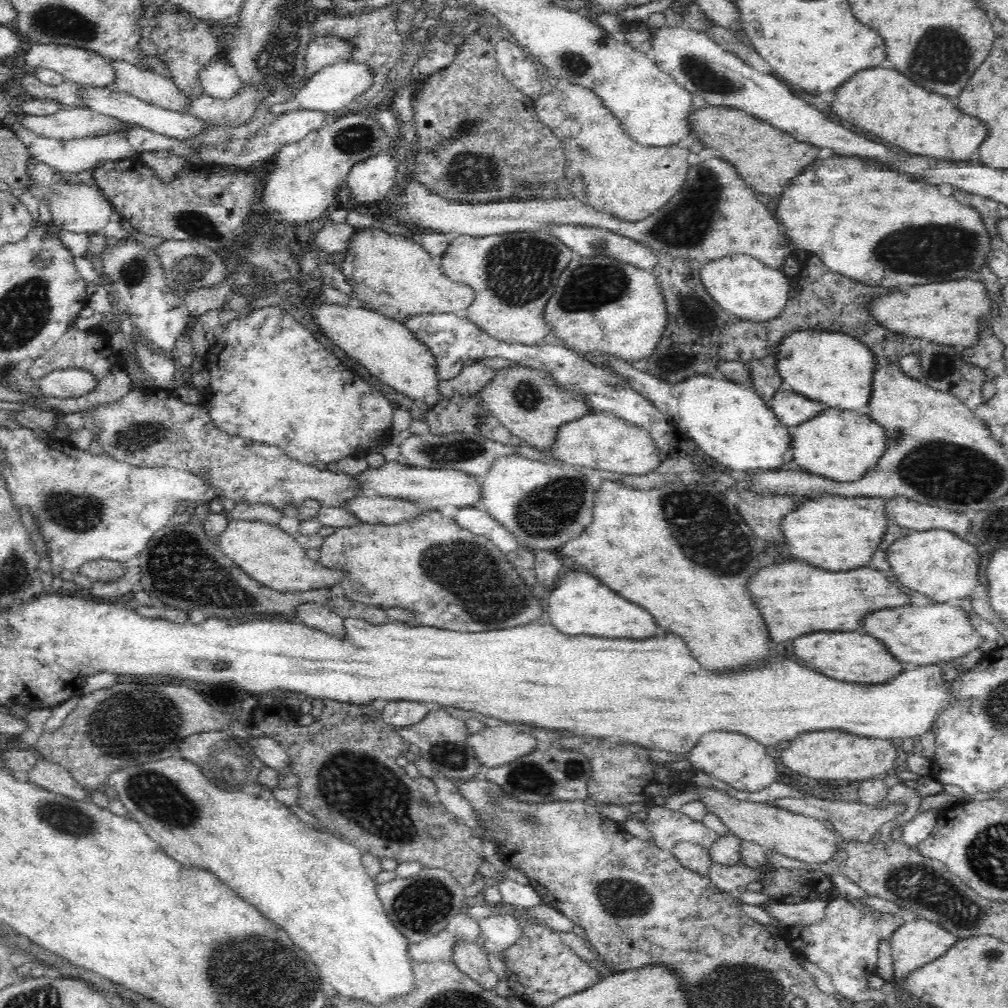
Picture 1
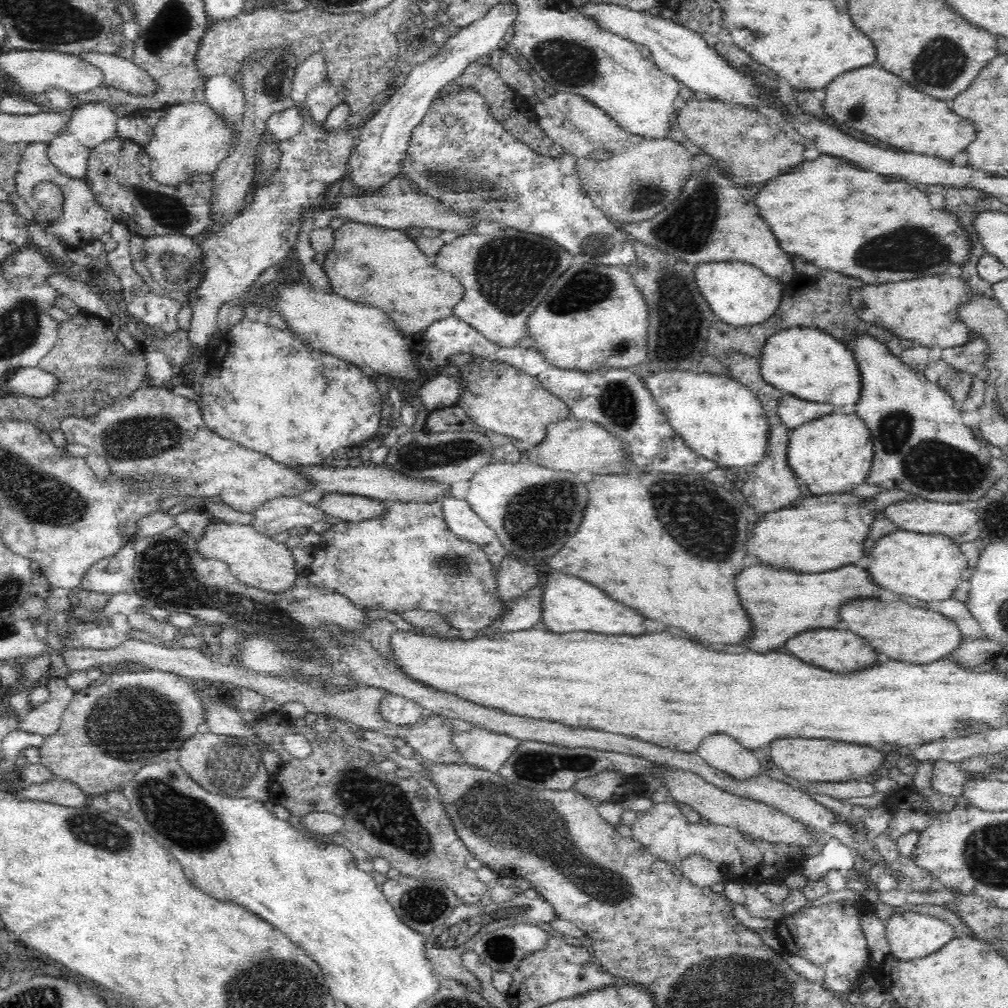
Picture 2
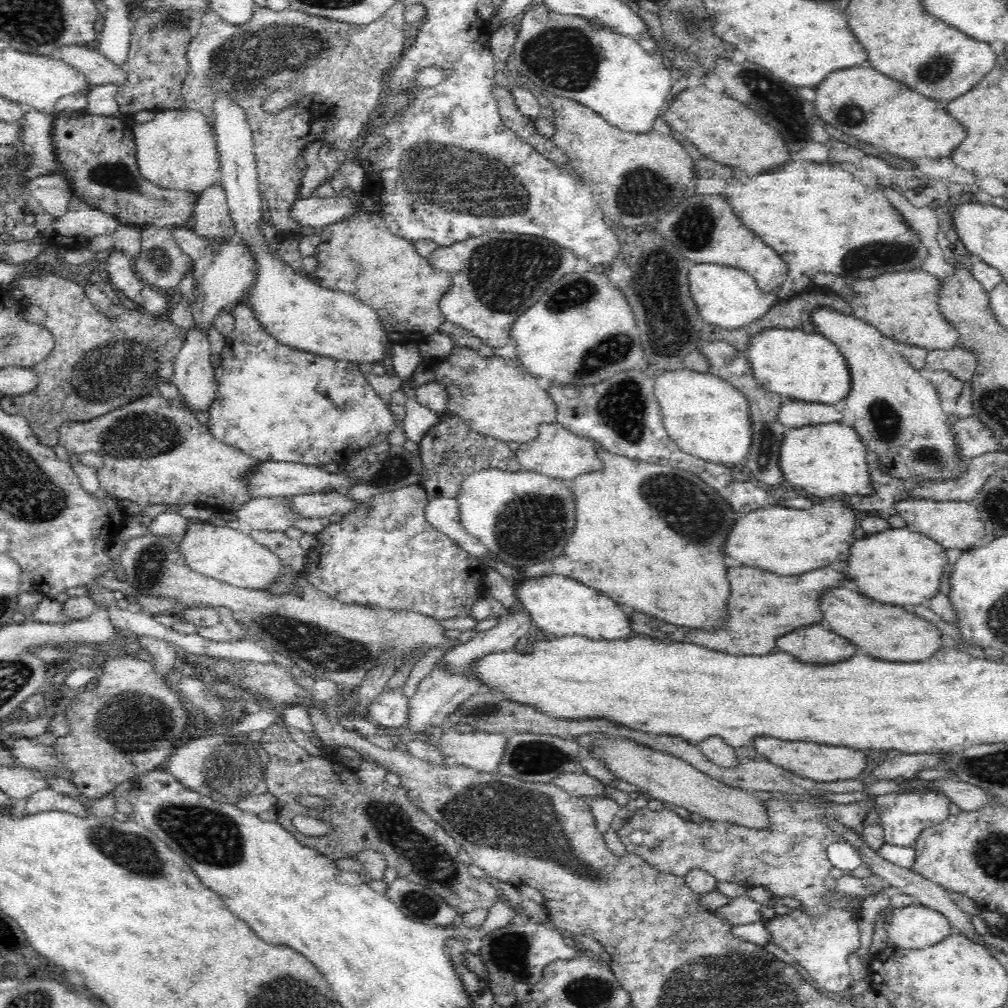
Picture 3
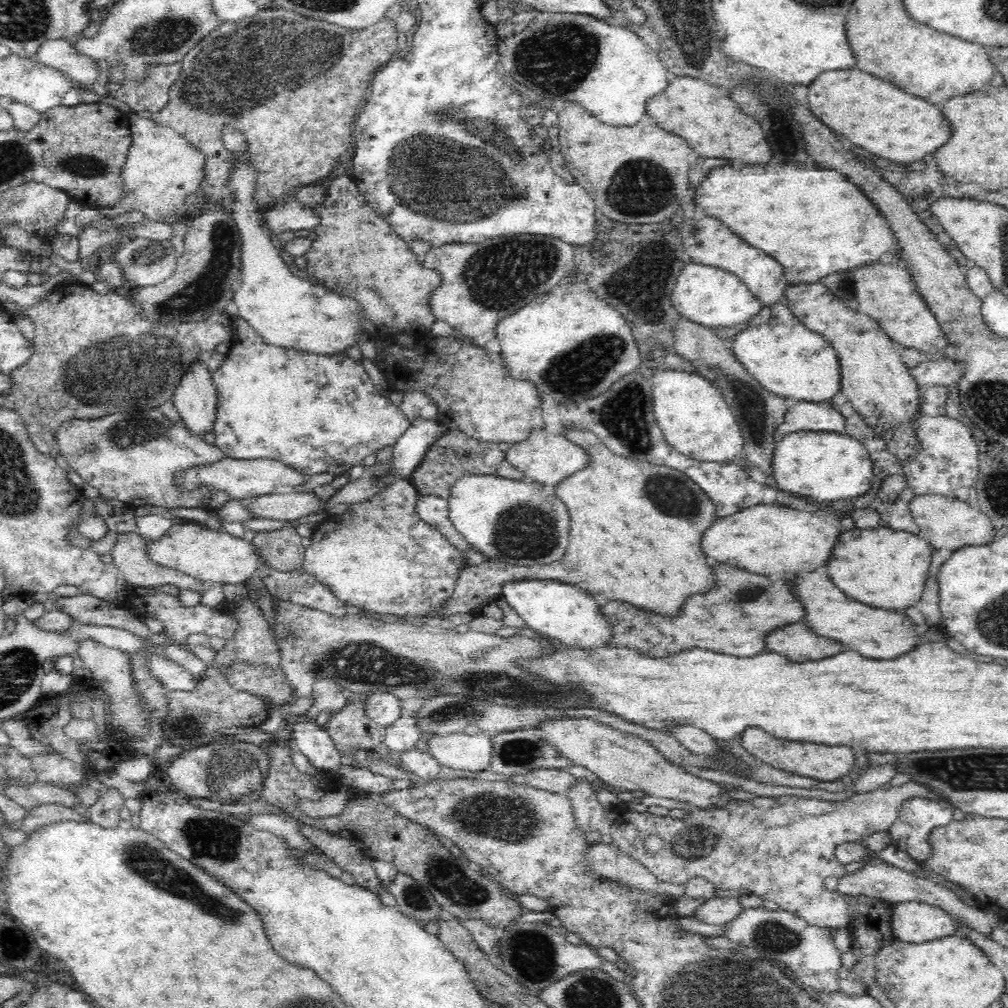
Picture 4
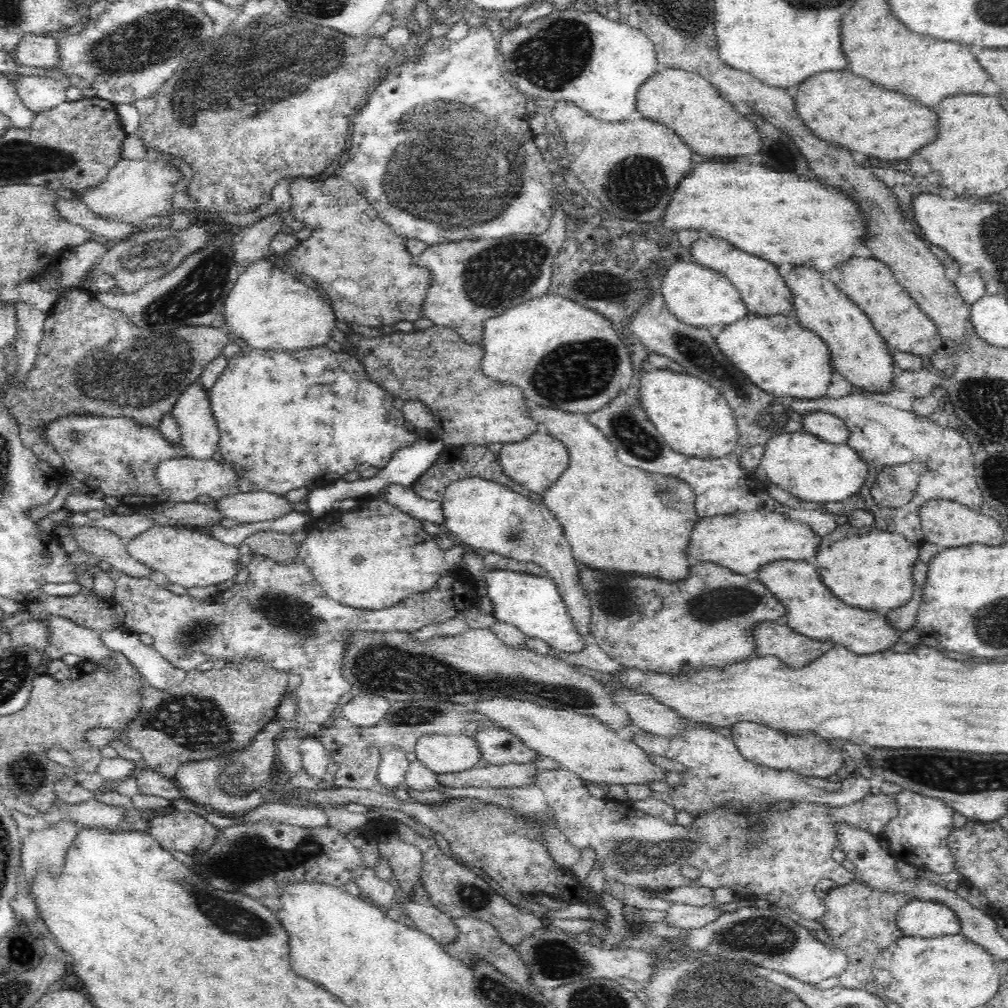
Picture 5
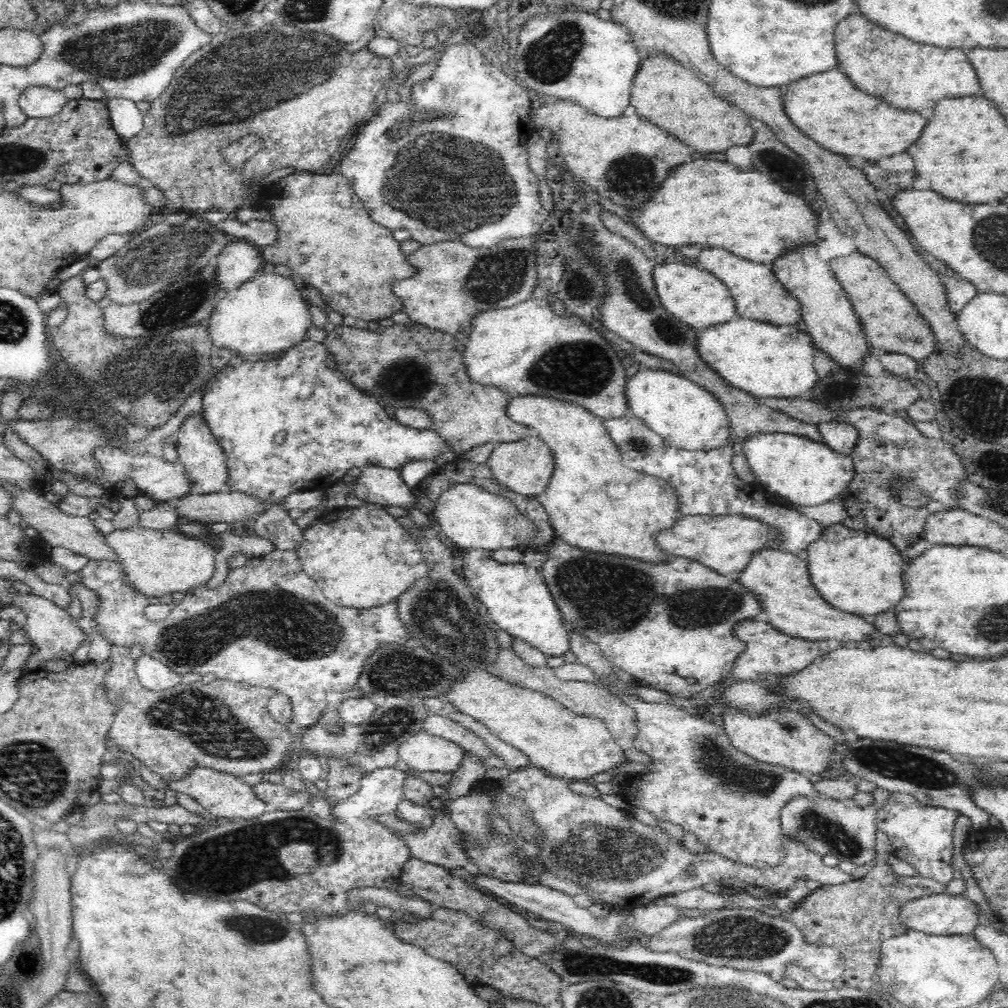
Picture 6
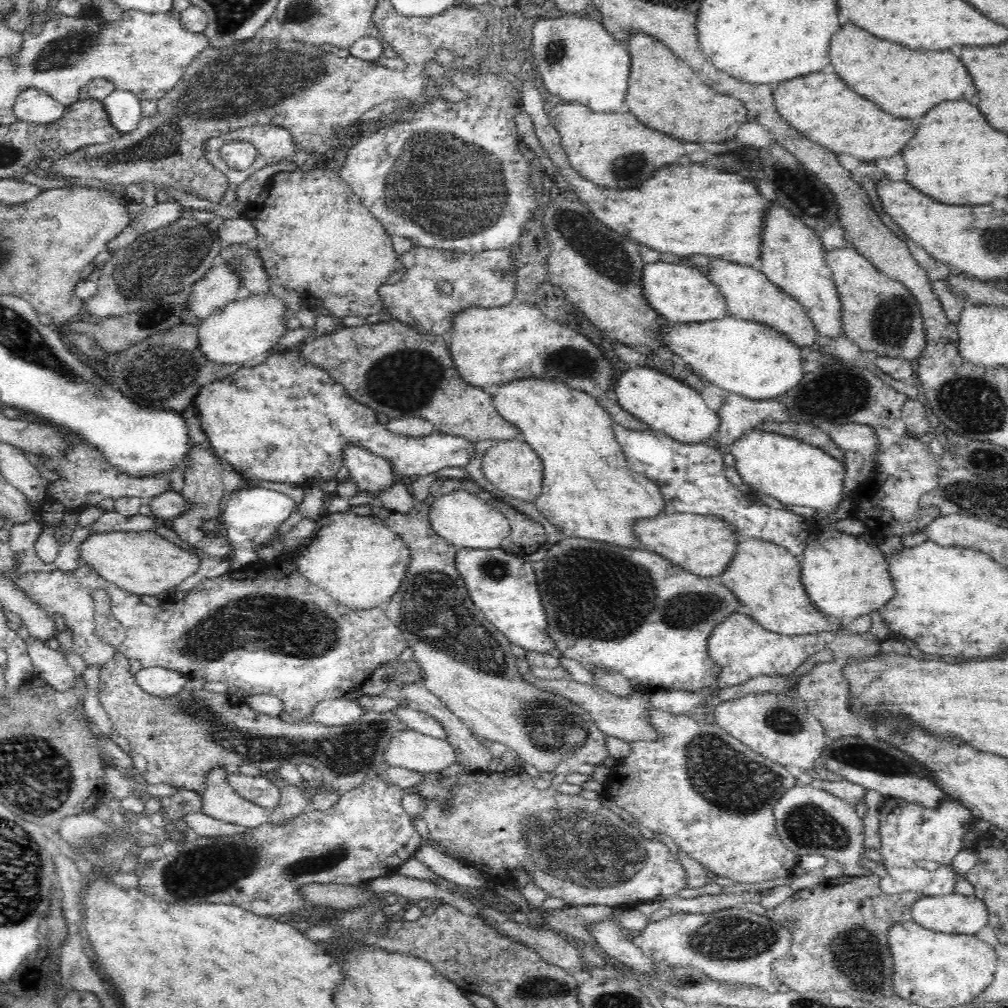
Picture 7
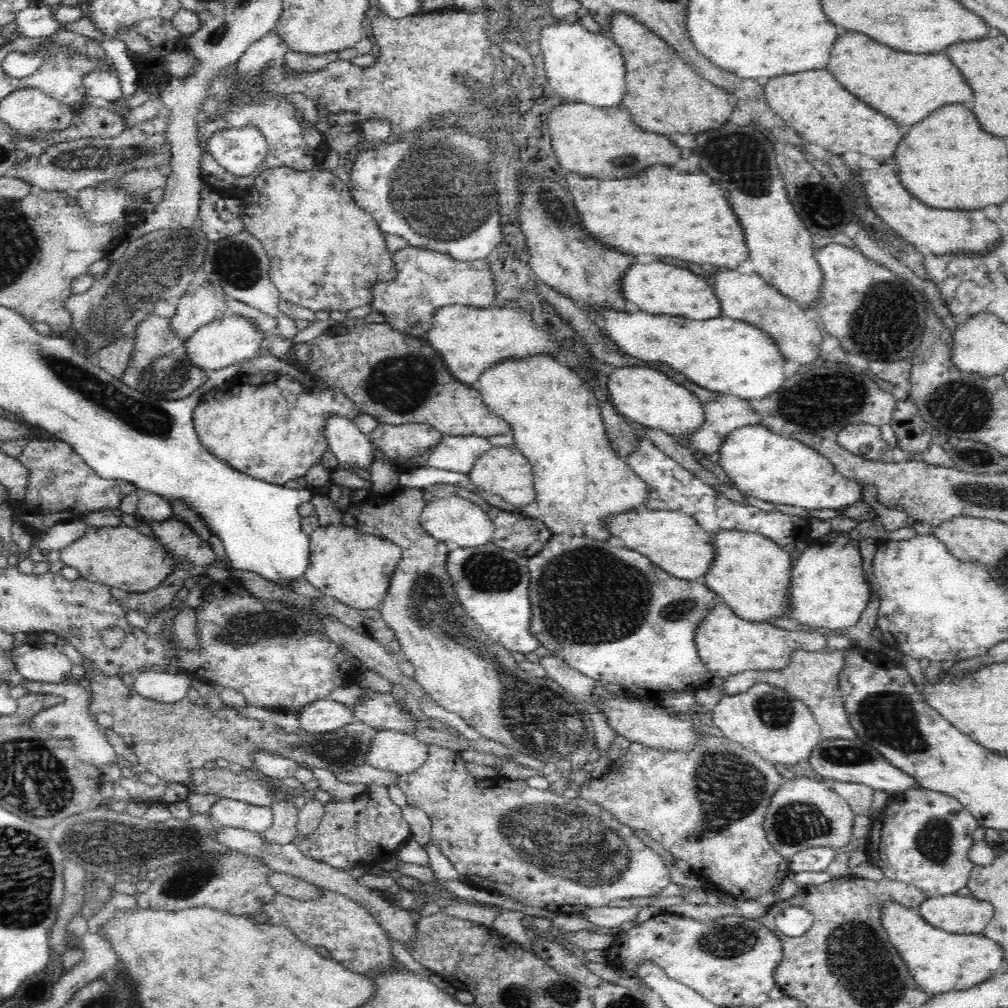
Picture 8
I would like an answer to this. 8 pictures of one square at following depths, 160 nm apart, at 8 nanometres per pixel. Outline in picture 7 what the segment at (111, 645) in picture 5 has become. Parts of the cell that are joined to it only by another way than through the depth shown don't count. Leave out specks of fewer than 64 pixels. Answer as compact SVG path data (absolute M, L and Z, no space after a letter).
M158 665L142 667L135 677L142 690L158 697L174 696L173 694L180 692L192 680L191 675Z

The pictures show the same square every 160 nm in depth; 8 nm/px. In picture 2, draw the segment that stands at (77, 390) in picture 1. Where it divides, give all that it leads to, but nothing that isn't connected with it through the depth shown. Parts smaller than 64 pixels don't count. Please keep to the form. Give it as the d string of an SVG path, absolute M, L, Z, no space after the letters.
M29 367L10 371L3 378L7 390L18 395L46 398L54 396L60 388L60 379L40 368Z

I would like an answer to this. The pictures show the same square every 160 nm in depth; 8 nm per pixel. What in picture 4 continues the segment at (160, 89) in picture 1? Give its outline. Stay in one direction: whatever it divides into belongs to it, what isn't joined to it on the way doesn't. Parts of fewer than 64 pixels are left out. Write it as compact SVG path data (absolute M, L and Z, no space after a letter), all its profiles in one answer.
M48 40L48 42L45 42L38 48L38 52L34 58L70 75L70 78L74 80L76 85L93 85L100 78L100 74L102 74L102 68L98 66L98 62L94 61L92 57L82 54L74 47L74 44L66 40Z

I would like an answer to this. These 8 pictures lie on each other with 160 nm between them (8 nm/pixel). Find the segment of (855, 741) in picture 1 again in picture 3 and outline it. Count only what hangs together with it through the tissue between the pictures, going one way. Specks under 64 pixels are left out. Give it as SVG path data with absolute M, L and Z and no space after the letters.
M774 737L758 738L753 741L756 754L776 766L781 766L802 778L816 782L834 782L853 779L864 772L868 758L862 749L845 746L820 744L812 741L791 741Z

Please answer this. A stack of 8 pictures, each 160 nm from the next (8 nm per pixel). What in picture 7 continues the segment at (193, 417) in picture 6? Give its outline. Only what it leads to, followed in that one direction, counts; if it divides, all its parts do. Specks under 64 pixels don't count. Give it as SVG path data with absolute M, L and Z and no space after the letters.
M190 442L189 449L183 460L185 479L181 493L192 503L192 506L182 512L180 516L172 519L171 528L178 534L180 539L191 544L196 550L205 552L209 556L227 558L231 556L232 551L230 542L225 538L212 540L212 538L208 537L207 532L200 529L200 526L206 522L208 517L220 517L221 510L218 508L220 500L233 486L233 477L227 470L223 458L214 452L214 449L214 447L206 448L206 446Z

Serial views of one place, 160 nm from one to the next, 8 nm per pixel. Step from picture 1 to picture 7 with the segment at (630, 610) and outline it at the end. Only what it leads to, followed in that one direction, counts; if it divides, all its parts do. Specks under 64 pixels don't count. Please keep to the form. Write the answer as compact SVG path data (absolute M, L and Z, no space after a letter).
M463 547L456 556L456 565L468 587L472 601L510 643L526 651L541 653L558 649L558 644L549 634L548 613L538 590L535 569L523 559L523 556L509 553L502 547L493 549Z

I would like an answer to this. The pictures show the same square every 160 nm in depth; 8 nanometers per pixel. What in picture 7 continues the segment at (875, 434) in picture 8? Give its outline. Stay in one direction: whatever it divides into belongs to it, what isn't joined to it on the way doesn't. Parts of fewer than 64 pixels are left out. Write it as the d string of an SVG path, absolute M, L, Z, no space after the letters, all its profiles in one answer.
M858 423L828 424L828 426L823 424L823 427L827 430L832 442L837 444L843 452L846 465L846 476L843 484L848 489L861 487L873 470L873 460L877 453L877 439L874 431L870 426Z

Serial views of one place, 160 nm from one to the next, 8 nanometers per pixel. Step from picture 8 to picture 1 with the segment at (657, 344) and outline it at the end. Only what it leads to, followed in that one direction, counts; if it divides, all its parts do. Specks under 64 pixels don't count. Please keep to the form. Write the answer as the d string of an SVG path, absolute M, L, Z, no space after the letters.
M816 329L792 332L782 340L776 356L782 380L798 394L821 402L825 409L859 412L865 411L862 408L868 409L878 360L872 349L860 339L842 333L818 332Z

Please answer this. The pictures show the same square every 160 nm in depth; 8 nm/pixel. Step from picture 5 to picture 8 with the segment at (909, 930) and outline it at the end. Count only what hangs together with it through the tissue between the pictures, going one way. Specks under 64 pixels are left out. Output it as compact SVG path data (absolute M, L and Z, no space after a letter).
M944 895L927 897L921 902L920 916L940 930L980 935L994 914L994 907L973 896Z

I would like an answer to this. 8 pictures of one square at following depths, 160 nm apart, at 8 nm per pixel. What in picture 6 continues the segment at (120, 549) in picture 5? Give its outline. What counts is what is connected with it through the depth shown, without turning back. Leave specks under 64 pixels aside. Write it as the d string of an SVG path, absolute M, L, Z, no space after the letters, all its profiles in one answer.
M32 491L17 492L16 497L12 510L16 510L20 514L22 525L38 530L40 538L51 547L63 546L72 550L74 554L86 556L91 560L106 560L116 563L120 560L118 553L106 541L106 535L102 534L94 526L94 521L88 517L66 515L58 509L59 505L47 501L43 495L38 495Z

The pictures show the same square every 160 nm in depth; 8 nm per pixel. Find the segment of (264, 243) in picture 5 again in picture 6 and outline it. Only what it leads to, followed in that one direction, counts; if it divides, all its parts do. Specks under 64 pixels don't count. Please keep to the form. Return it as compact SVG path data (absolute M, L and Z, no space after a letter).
M230 239L215 262L218 265L218 281L224 292L238 288L266 264L260 248L246 239Z

